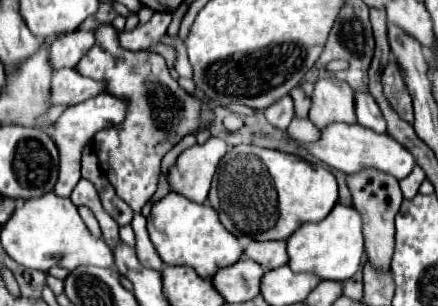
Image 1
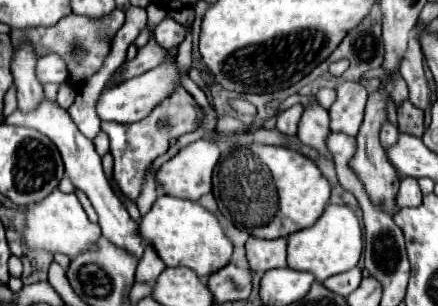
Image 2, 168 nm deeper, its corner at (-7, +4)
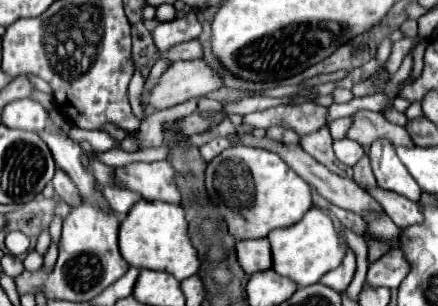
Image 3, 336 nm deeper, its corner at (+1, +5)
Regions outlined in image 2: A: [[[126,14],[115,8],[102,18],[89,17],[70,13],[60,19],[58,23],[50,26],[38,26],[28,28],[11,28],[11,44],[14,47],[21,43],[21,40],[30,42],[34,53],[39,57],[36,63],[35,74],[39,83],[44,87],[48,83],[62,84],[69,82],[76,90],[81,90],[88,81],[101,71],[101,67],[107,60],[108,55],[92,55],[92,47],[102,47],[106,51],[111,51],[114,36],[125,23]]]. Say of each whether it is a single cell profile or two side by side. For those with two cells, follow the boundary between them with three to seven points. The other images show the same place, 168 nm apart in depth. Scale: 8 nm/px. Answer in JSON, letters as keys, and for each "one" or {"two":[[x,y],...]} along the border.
{"A":{"two":[[39,58],[46,54],[54,53],[67,69],[68,81]]}}

